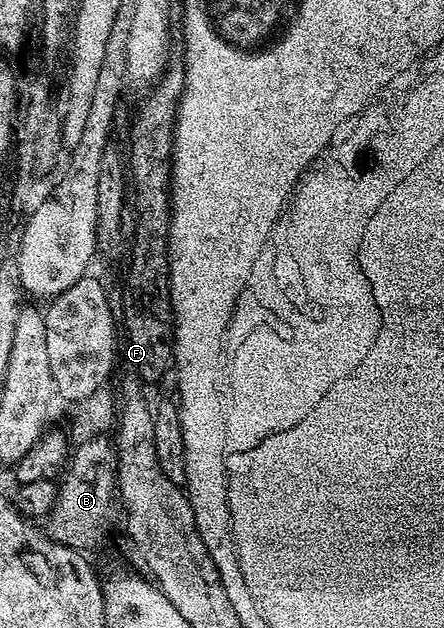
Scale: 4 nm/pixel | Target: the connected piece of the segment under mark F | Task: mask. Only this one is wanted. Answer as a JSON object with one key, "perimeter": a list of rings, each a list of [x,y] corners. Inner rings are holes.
{"perimeter":[[[119,206],[121,212],[118,220],[118,232],[112,240],[102,240],[100,238],[100,224],[96,222],[93,246],[90,248],[89,259],[80,272],[78,278],[64,286],[64,294],[78,286],[84,280],[92,280],[98,284],[102,292],[102,300],[110,318],[110,356],[116,358],[116,366],[110,366],[108,358],[108,368],[104,376],[100,378],[94,393],[94,398],[128,398],[132,393],[139,400],[150,400],[152,406],[152,428],[157,425],[158,409],[161,409],[164,400],[156,398],[154,390],[146,382],[154,378],[154,374],[160,370],[164,356],[166,356],[166,335],[172,331],[172,315],[169,301],[169,277],[166,257],[168,254],[168,237],[170,223],[169,206]]]}

